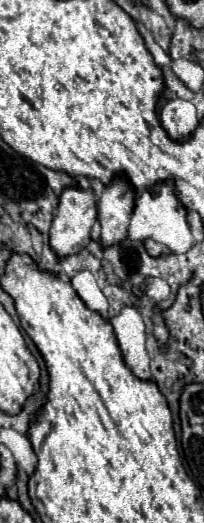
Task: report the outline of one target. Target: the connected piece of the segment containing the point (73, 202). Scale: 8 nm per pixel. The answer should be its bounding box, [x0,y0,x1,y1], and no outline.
[50,188,96,260]

